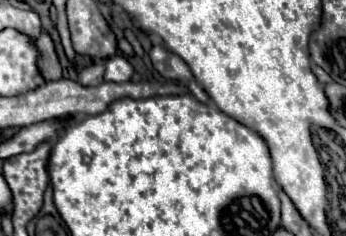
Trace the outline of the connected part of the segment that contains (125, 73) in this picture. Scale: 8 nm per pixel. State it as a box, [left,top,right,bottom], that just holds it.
[105,55,135,83]

